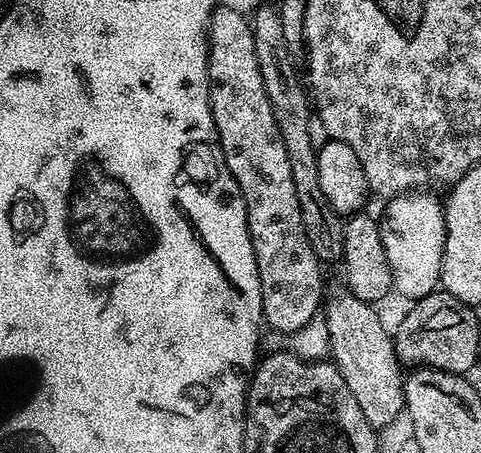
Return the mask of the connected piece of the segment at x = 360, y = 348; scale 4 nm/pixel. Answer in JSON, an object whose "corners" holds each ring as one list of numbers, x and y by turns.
{"corners":[[337,285,328,291,328,304,322,311,322,317,328,330,331,362,342,373,346,385,350,385,350,393,354,393,354,401,358,401,358,409,362,409,362,417,366,417,372,427,383,429,404,411,406,375,400,372,402,364,396,356,393,336,384,328,376,311,379,310,373,304,358,301,347,287]]}

